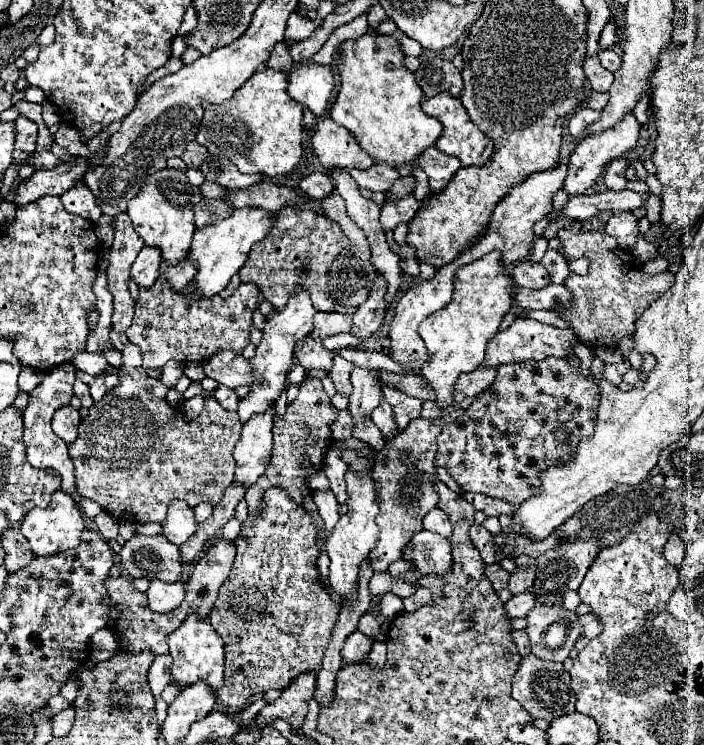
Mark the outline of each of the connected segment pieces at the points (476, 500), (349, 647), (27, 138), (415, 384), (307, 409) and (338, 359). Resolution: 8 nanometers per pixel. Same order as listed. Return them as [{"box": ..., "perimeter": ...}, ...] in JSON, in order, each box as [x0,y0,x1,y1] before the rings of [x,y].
[{"box":[463,493,517,517],"perimeter":[[[463,493],[463,497],[477,509],[477,511],[483,511],[487,517],[489,515],[509,515],[509,517],[515,517],[515,511],[517,507],[501,501],[501,499],[493,499],[493,497],[485,497],[483,493]]]},{"box":[341,631,373,663],"perimeter":[[[353,631],[341,649],[341,657],[345,663],[361,663],[367,659],[369,649],[373,647],[373,639],[361,631]]]},{"box":[13,117,37,153],"perimeter":[[[27,117],[15,119],[13,125],[15,125],[15,149],[33,153],[37,149],[37,125]]]},{"box":[381,371,435,401],"perimeter":[[[381,371],[381,383],[389,383],[393,387],[397,387],[399,391],[417,397],[421,401],[427,399],[435,399],[435,393],[425,385],[423,377],[419,373],[413,375],[397,375],[397,373],[389,373],[389,371]]]},{"box":[241,379,339,531],"perimeter":[[[309,379],[309,383],[303,381],[297,399],[287,405],[285,415],[275,413],[275,425],[273,425],[275,447],[271,453],[269,469],[245,493],[245,501],[249,505],[249,517],[247,517],[247,521],[243,521],[241,531],[249,529],[249,525],[253,525],[253,521],[257,521],[257,517],[261,515],[263,505],[265,505],[263,495],[267,489],[281,487],[289,493],[289,497],[295,503],[303,503],[303,489],[309,489],[309,493],[313,493],[313,489],[307,483],[315,473],[319,473],[323,469],[323,461],[325,461],[325,455],[331,445],[331,423],[339,415],[339,411],[329,401],[321,401],[321,397],[325,397],[325,391],[321,389],[319,379]]]},{"box":[329,355,353,395],"perimeter":[[[335,355],[333,367],[329,371],[329,377],[335,383],[337,393],[343,393],[343,395],[349,395],[351,393],[351,381],[349,381],[351,371],[353,371],[353,363],[347,361],[347,359],[343,359],[341,355]]]}]

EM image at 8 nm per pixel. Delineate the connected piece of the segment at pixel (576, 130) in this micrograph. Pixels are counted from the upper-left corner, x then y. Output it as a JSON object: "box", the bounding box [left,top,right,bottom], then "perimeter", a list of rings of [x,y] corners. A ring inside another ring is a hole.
{"box":[569,109,599,139],"perimeter":[[[581,109],[581,111],[577,111],[573,117],[571,117],[571,121],[569,121],[569,133],[571,133],[571,137],[573,139],[581,139],[581,137],[585,137],[585,129],[591,125],[591,123],[595,123],[595,121],[599,121],[599,111],[593,111],[593,109]]]}

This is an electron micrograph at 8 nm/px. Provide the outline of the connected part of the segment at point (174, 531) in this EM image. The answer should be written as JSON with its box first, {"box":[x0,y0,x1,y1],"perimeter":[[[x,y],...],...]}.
{"box":[163,501,199,545],"perimeter":[[[173,501],[169,505],[169,513],[163,523],[163,535],[171,543],[183,545],[197,531],[197,527],[199,523],[195,521],[193,509],[185,501]]]}

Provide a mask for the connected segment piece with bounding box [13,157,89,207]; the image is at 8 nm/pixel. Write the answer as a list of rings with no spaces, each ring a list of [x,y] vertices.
[[[77,157],[75,161],[55,165],[49,171],[35,171],[29,179],[23,179],[13,195],[13,203],[17,207],[37,201],[45,195],[63,195],[69,187],[83,179],[89,169],[89,161]]]

